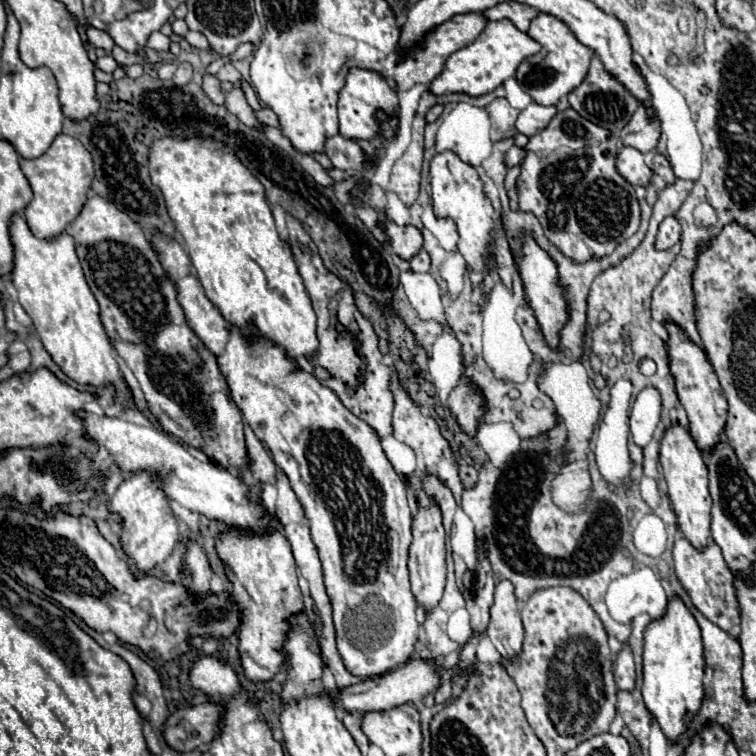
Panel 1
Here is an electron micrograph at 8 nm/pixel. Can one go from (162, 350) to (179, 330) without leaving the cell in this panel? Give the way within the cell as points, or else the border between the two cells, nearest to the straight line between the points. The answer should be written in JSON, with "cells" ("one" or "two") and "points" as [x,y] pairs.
{"cells":"one","points":[[164,336]]}

